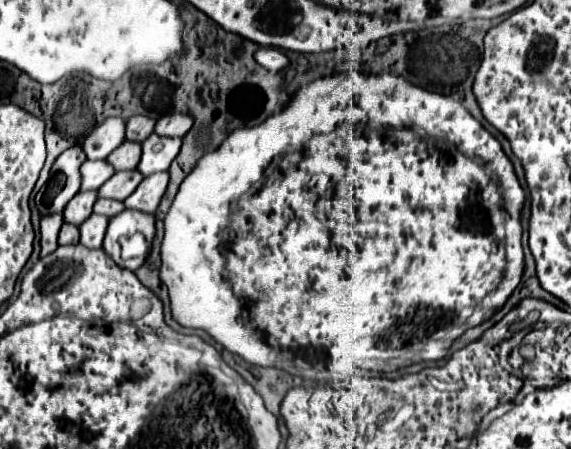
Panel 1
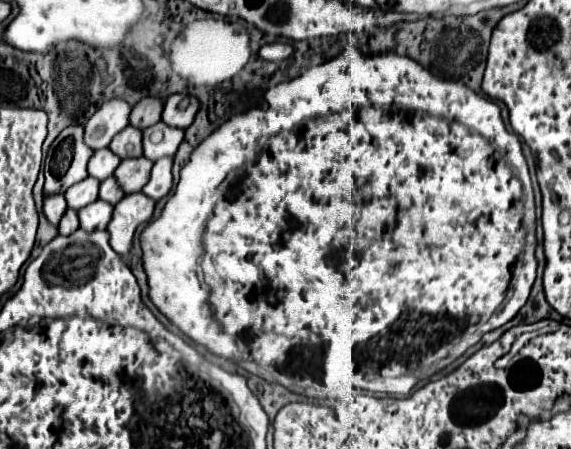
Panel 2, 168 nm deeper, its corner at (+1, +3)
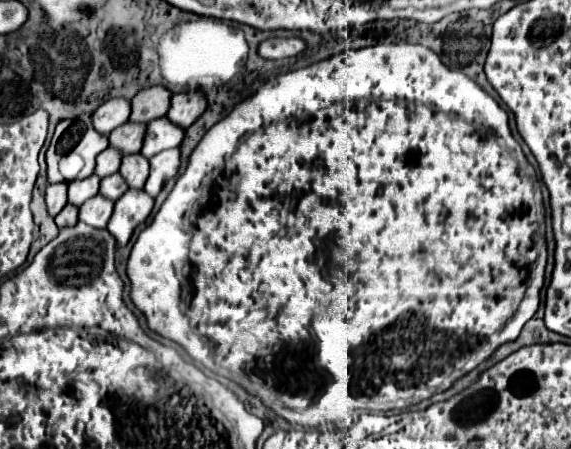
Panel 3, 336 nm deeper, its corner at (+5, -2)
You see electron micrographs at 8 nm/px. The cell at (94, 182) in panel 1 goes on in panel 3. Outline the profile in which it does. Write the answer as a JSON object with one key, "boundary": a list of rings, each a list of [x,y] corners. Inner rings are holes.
{"boundary":[[[107,147],[105,151],[101,151],[97,155],[97,165],[95,165],[95,175],[97,177],[107,177],[107,175],[113,175],[119,171],[119,165],[121,165],[121,153],[119,151],[113,151],[113,147]]]}

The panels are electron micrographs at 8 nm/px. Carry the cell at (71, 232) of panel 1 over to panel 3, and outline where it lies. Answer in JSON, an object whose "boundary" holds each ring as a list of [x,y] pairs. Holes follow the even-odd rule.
{"boundary":[[[65,205],[65,209],[55,217],[55,223],[57,223],[57,227],[59,229],[63,229],[63,227],[73,227],[75,223],[77,223],[77,207],[73,207],[73,205]]]}

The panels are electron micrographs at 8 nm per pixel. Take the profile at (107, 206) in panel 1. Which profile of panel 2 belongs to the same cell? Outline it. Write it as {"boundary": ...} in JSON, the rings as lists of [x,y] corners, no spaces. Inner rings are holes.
{"boundary":[[[109,176],[107,180],[101,182],[101,190],[99,190],[99,198],[101,198],[101,200],[105,200],[105,202],[109,202],[109,204],[115,206],[123,196],[125,196],[125,192],[123,192],[121,186],[117,184],[115,176]]]}

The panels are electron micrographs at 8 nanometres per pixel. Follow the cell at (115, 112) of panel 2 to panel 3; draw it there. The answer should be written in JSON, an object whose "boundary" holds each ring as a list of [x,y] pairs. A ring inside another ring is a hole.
{"boundary":[[[109,99],[93,113],[93,127],[101,135],[109,135],[113,129],[129,121],[131,105],[127,99]]]}

